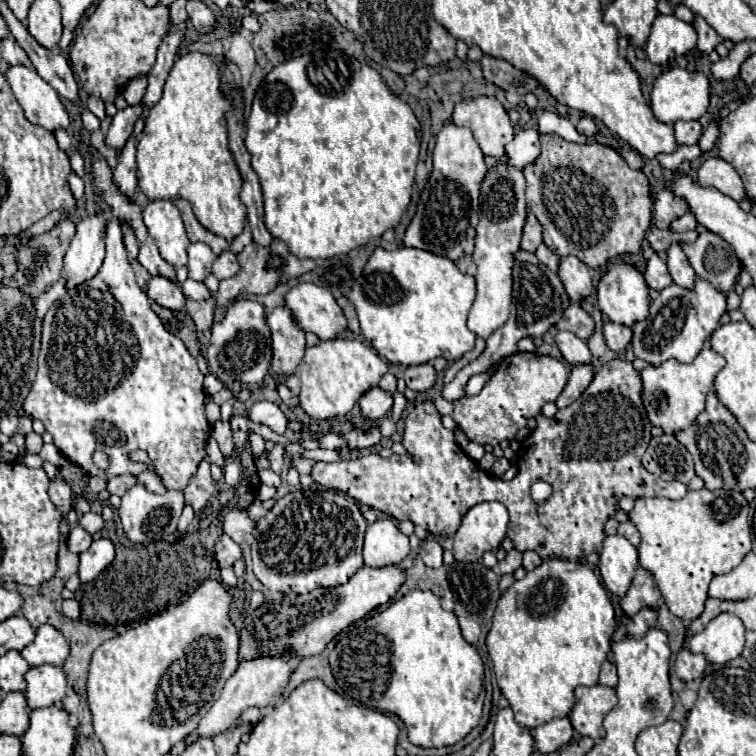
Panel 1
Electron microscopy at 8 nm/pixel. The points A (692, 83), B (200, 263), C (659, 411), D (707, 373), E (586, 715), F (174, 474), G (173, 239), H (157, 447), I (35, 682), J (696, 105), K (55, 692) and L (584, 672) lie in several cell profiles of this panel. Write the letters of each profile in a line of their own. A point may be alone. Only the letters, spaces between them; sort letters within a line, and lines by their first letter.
A J
B
C D
E
F H
G
I K
L

